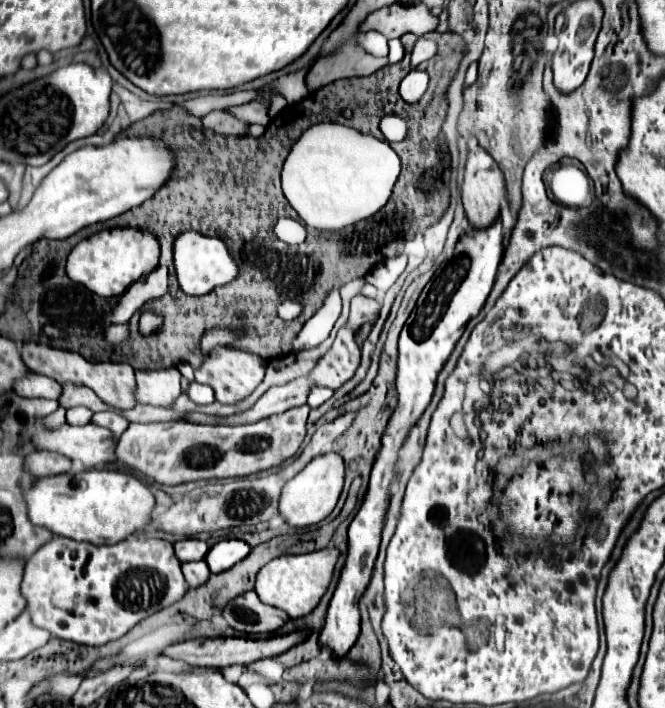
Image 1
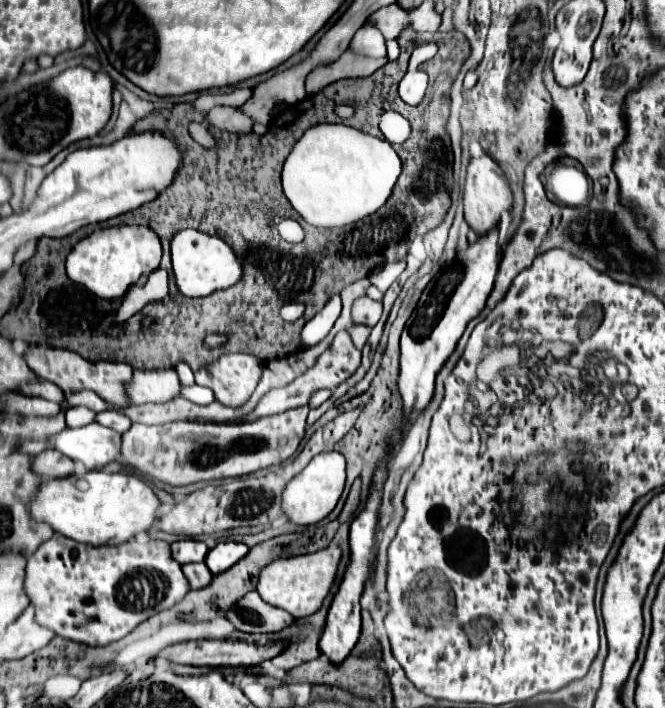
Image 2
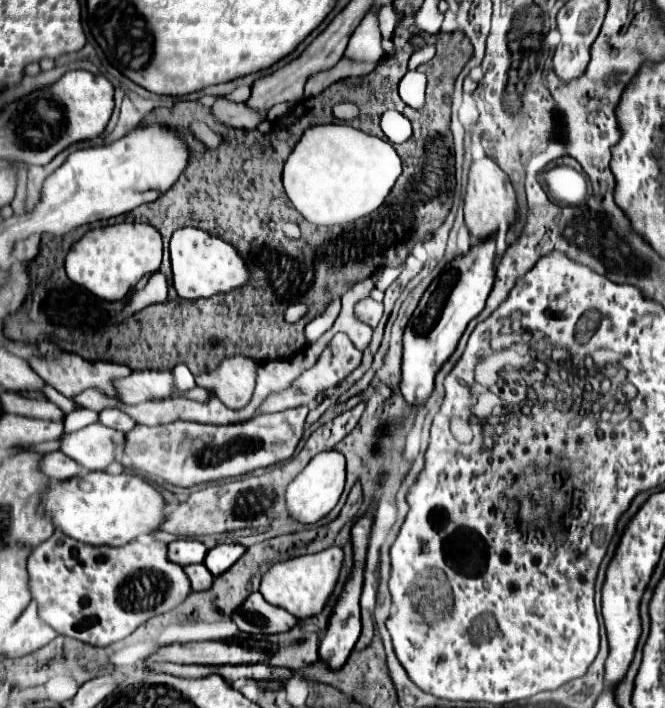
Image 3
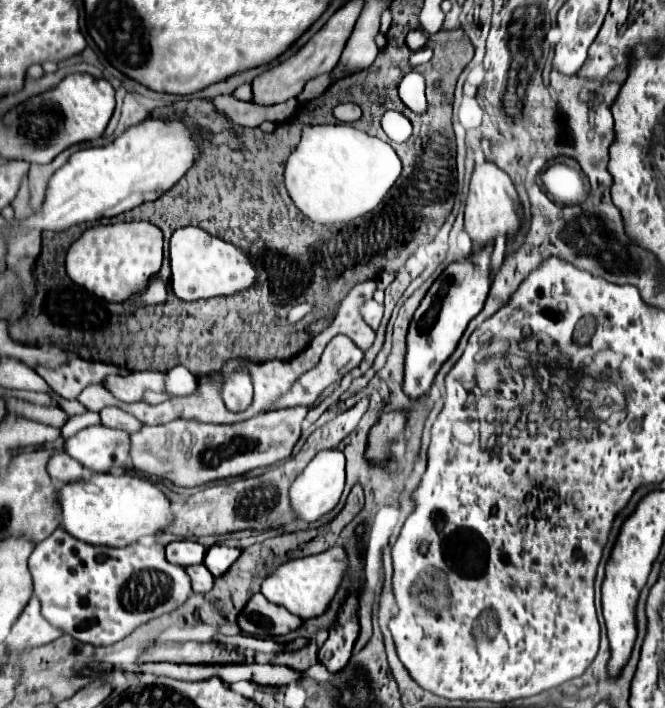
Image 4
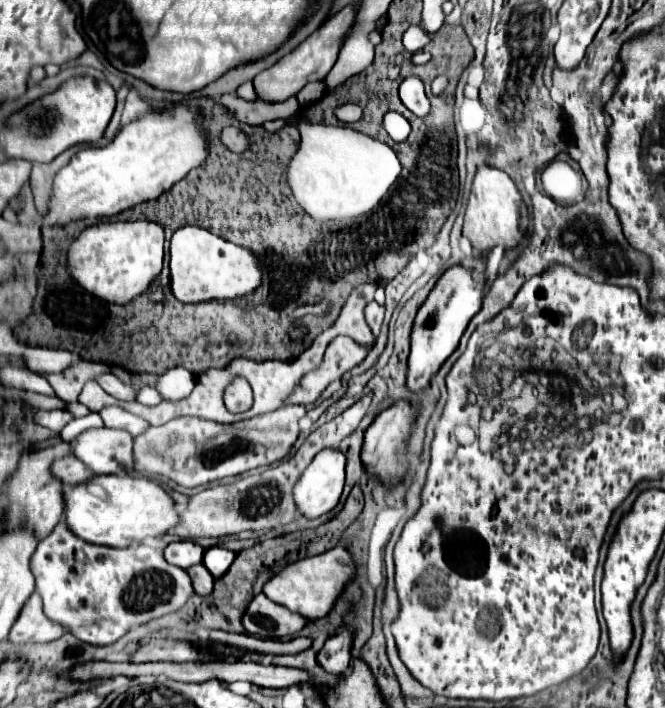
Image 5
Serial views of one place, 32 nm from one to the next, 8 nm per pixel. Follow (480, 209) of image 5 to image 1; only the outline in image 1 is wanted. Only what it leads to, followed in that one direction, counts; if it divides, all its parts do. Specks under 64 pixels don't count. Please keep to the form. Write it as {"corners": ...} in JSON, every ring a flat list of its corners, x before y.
{"corners":[[478,148,476,152,468,152,468,156,466,156,464,180,462,180,462,202,464,202,468,220,476,228,490,226,498,218,502,204,506,202,506,188,504,188,502,172,500,172,498,164,494,162,494,158,484,148]]}

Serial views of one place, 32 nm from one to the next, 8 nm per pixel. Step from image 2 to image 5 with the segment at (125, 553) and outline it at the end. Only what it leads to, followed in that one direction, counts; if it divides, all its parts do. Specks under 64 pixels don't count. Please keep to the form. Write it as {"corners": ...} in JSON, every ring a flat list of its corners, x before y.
{"corners":[[58,524,50,536,38,542,38,548,30,560,30,568,36,578,36,592,44,602,44,614,52,622,72,632,78,640,94,646,114,644,132,628,164,614,176,612,194,592,186,570,168,564,162,550,146,544,136,544,120,550,110,546,94,546,74,536,64,524]]}

